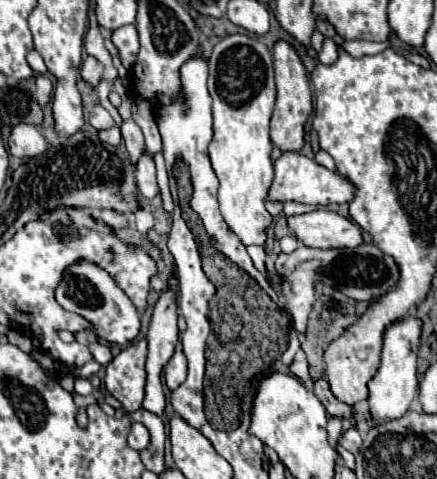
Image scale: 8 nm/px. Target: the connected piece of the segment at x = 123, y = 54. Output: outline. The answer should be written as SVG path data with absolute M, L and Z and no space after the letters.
M124 25L120 29L116 29L112 33L112 43L118 47L120 51L120 61L126 69L132 67L132 63L136 63L136 51L140 47L138 39L136 39L136 27L134 25Z

